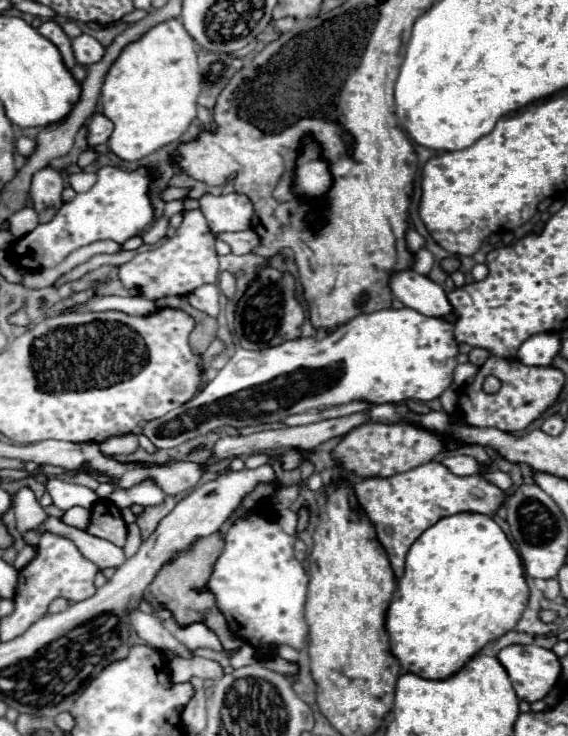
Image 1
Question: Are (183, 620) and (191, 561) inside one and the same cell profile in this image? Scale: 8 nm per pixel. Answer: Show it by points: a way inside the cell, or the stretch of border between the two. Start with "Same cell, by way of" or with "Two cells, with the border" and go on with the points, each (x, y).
Same cell, by way of (181, 617)

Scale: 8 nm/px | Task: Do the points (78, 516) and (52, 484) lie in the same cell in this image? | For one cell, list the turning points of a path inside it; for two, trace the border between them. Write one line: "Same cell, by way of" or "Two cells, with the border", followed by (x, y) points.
Two cells, with the border (65, 512), (71, 510), (73, 507), (76, 506), (85, 507), (85, 509), (90, 510)

